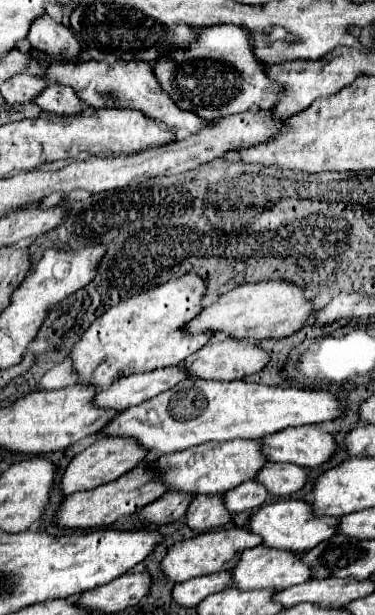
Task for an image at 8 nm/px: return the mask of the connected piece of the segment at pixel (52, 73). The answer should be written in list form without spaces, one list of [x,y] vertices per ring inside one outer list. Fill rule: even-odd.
[[[83,61],[83,63],[57,63],[47,67],[49,81],[59,81],[61,85],[69,85],[77,91],[81,101],[89,107],[117,107],[117,109],[137,109],[143,111],[147,117],[167,125],[175,133],[195,133],[195,129],[205,129],[207,125],[215,125],[215,121],[203,121],[199,115],[193,115],[191,111],[179,109],[163,89],[159,89],[159,83],[155,81],[155,71],[153,65],[147,61],[131,61],[125,65],[109,65],[101,61]],[[153,113],[163,113],[153,117]]]

